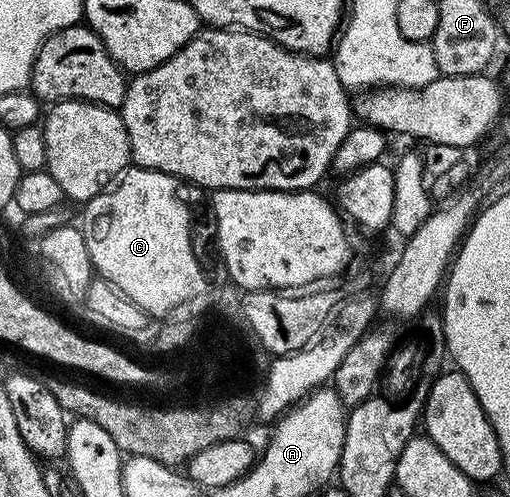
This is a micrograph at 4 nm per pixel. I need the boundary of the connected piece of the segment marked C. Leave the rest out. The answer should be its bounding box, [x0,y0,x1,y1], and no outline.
[81,167,207,319]

